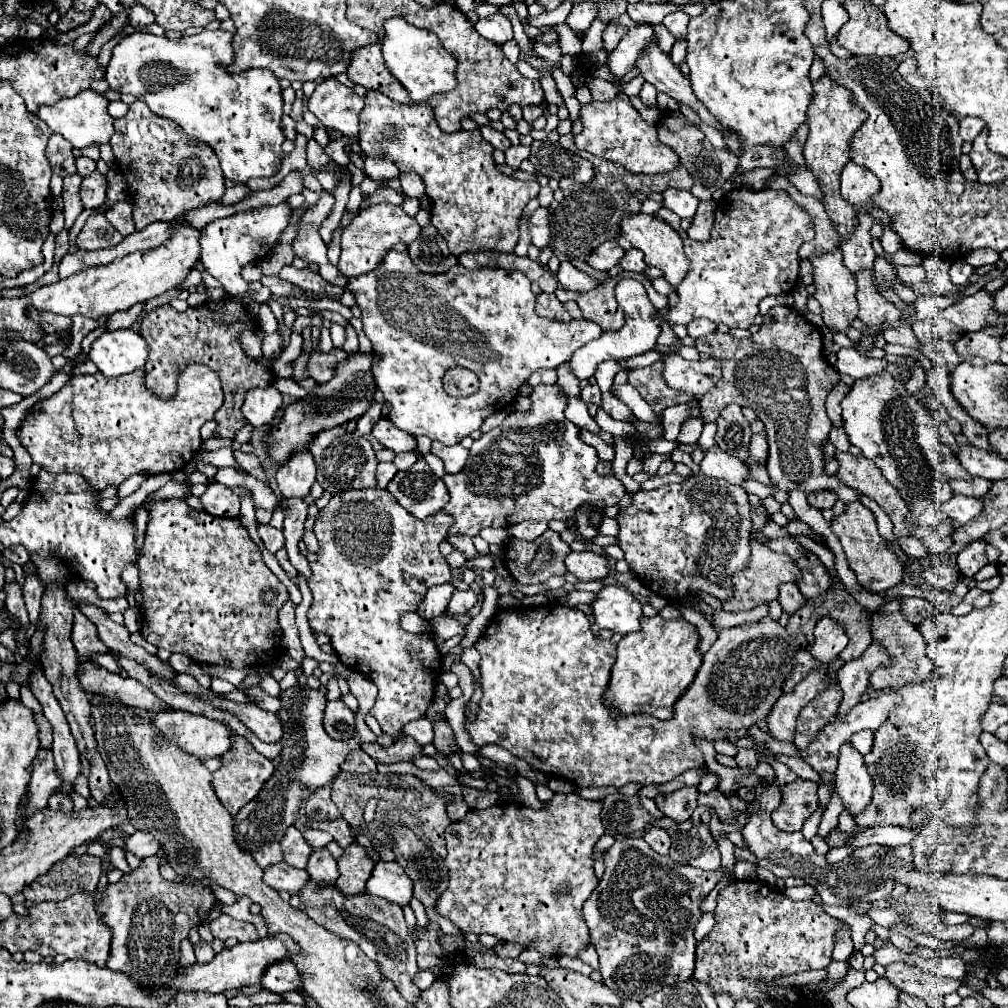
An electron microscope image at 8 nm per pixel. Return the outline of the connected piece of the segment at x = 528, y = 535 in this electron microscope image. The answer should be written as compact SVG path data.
M524 521L524 523L518 523L518 525L512 525L510 531L514 537L520 537L520 539L536 539L538 535L542 535L544 531L548 529L548 523L546 521Z

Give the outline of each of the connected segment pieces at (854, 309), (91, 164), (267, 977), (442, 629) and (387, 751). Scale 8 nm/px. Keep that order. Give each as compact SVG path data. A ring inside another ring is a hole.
M836 249L834 253L826 253L822 257L814 257L814 297L818 299L820 307L822 307L822 319L824 325L832 331L832 333L844 333L852 321L858 317L858 301L856 301L856 279L854 275L850 275L850 271L844 267L842 263L842 253L840 249Z
M78 157L76 159L76 167L78 167L78 175L88 177L92 171L96 171L96 161L92 161L88 157Z
M280 961L266 969L262 977L262 987L274 993L288 993L288 991L302 991L304 981L302 981L302 973L296 969L294 963Z
M436 617L432 619L432 629L434 629L436 635L440 635L445 640L455 635L464 636L466 634L466 626L452 617Z
M400 737L390 747L382 747L378 743L362 743L360 745L376 763L398 763L398 761L412 761L414 757L422 755L422 747L412 737Z

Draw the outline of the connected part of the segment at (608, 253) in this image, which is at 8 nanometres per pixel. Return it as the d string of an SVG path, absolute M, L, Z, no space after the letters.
M606 241L594 251L590 251L590 255L586 255L586 263L598 271L610 271L614 265L620 263L622 257L624 249L614 241Z

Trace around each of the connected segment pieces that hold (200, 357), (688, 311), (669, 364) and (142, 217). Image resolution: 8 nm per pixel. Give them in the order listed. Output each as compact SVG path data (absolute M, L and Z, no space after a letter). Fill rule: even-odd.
M224 297L220 301L206 301L198 307L188 307L186 311L176 311L170 305L162 305L144 315L140 325L140 335L148 343L148 359L144 365L146 371L146 389L158 395L160 399L172 399L178 391L178 375L192 363L206 365L218 373L224 389L224 405L214 415L218 427L215 437L234 439L236 431L246 425L246 419L240 411L244 397L250 389L270 387L276 379L274 371L264 363L246 355L240 345L240 335L244 331L262 331L256 317L252 317L250 307L236 301L234 297Z
M734 189L726 197L718 201L716 213L714 213L714 227L708 241L694 241L684 239L684 253L690 259L690 269L686 277L676 287L678 293L678 305L670 307L670 313L666 319L670 325L680 323L686 325L692 319L706 317L714 323L724 323L730 329L740 327L748 329L754 323L754 317L758 315L758 303L768 295L782 295L792 293L798 285L798 249L802 243L810 241L814 237L814 225L810 215L794 203L794 199L786 191L774 191L774 189Z
M678 353L662 355L664 363L662 377L668 387L676 391L684 391L700 401L708 389L720 379L720 367L716 359L702 359L702 361L686 361Z
M134 101L128 113L114 121L114 129L110 145L128 181L137 231L155 221L171 221L178 213L202 207L208 201L222 199L226 185L216 151L186 135L172 119L154 115L144 101ZM180 175L186 175L188 185L182 183Z

